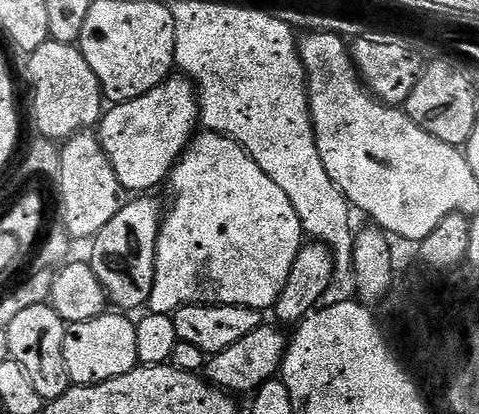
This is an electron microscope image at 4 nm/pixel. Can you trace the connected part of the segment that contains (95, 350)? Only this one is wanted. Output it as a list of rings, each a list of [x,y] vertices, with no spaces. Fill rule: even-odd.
[[[106,311],[95,319],[69,325],[63,339],[63,363],[73,385],[98,385],[137,368],[134,318],[121,311]],[[113,312],[113,313],[112,313]]]

